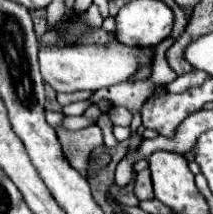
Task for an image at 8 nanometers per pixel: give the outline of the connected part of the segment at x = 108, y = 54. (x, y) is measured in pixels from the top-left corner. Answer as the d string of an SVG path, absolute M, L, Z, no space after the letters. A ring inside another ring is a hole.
M113 41L109 45L67 45L67 47L47 47L39 51L39 63L41 63L41 75L43 81L49 83L55 91L63 93L75 93L81 89L97 91L101 87L111 87L115 83L129 81L141 67L149 67L153 63L153 49L141 49L141 47L127 47L119 41Z

